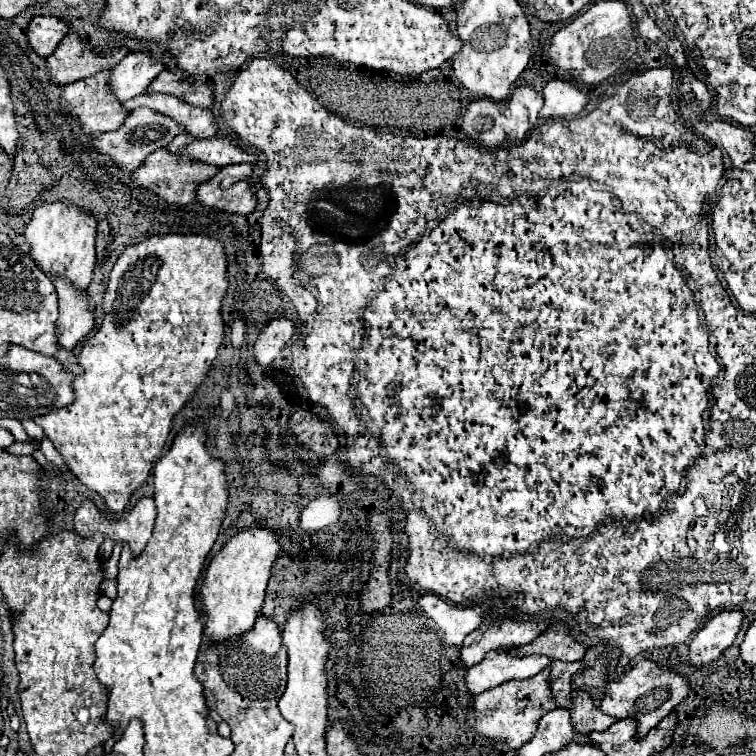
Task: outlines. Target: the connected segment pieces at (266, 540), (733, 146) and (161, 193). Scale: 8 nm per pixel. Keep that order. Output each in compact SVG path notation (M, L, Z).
M254 525L254 527L246 527L244 533L234 535L212 557L200 591L200 601L206 615L204 635L210 641L224 641L252 629L264 603L264 593L270 579L272 563L276 561L278 555L280 555L280 545L274 529Z
M716 119L708 125L706 137L724 149L730 155L732 165L738 169L754 159L754 133L748 127Z
M160 149L160 153L152 153L152 157L148 157L148 161L144 161L144 165L134 173L134 179L138 185L146 185L148 189L152 189L164 201L176 203L176 205L186 205L196 199L198 185L212 179L218 171L220 171L220 167L216 167L216 165L208 165L208 163L180 157L170 151L166 153L166 149Z

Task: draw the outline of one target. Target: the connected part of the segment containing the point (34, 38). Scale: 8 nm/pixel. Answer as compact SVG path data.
M34 17L28 29L28 41L36 53L48 57L56 51L64 35L68 35L70 27L66 21L58 17Z

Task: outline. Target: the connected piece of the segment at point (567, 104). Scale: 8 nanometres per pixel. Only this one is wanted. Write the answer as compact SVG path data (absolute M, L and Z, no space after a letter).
M552 79L544 87L544 107L540 109L542 119L570 119L576 117L588 103L588 95L566 79Z

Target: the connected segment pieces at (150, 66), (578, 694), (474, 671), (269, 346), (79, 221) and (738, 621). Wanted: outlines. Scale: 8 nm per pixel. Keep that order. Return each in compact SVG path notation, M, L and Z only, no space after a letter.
M146 53L126 55L114 69L110 87L120 101L128 101L148 89L148 85L164 71L164 63L152 59Z
M574 691L572 699L574 699L574 707L570 709L570 713L572 713L572 721L576 723L576 729L580 729L580 733L606 731L610 725L616 723L616 717L606 715L598 707L598 701L590 697L588 691Z
M514 647L492 651L484 657L484 661L470 667L466 681L472 695L478 695L510 679L534 677L536 673L540 673L544 667L550 665L550 657L544 655L516 657L512 655L512 649Z
M276 317L262 329L256 339L254 355L260 365L270 365L282 351L282 347L294 335L294 321L290 317Z
M68 201L42 203L34 209L34 215L26 227L26 241L30 243L32 257L50 277L52 273L64 273L70 281L76 281L80 289L88 287L92 281L96 265L96 225L94 215L82 207L76 207Z
M722 611L706 621L706 625L698 631L698 635L690 643L690 663L706 665L718 659L736 639L744 621L742 611Z

